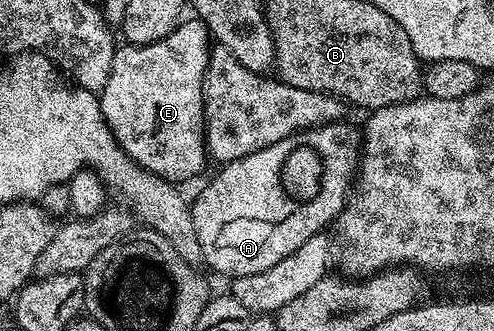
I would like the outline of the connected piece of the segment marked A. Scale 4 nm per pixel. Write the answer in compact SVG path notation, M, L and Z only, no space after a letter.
M339 121L312 130L301 130L279 140L279 144L251 152L251 156L243 156L234 162L226 162L218 169L221 171L191 202L195 236L199 236L199 248L206 267L209 265L221 274L229 274L230 279L263 272L271 268L271 264L279 264L283 256L291 256L295 248L307 244L311 236L322 233L325 225L336 219L345 207L359 158L358 147L349 143L353 134L345 125L344 121Z

